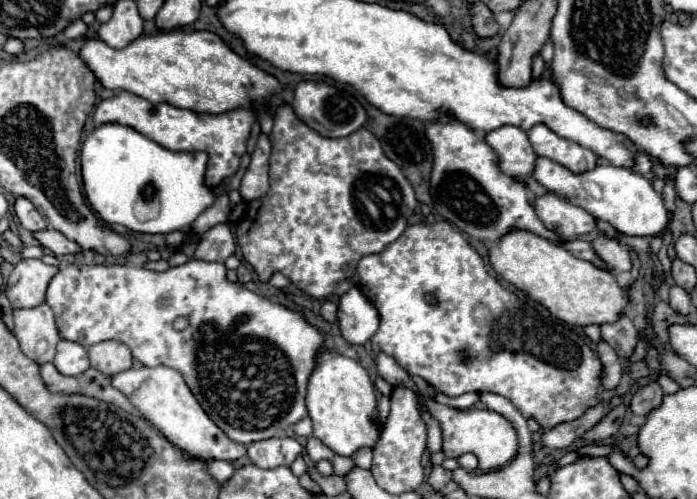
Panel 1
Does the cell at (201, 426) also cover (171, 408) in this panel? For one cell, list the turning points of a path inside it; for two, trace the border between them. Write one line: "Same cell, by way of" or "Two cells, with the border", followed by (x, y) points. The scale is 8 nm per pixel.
Same cell, by way of (172, 407)

